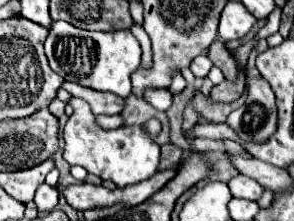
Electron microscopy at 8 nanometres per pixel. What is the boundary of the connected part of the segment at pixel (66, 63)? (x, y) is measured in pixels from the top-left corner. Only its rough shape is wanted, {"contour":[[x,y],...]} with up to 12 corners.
{"contour":[[54,21],[44,41],[66,81],[130,95],[140,43],[130,29]]}

